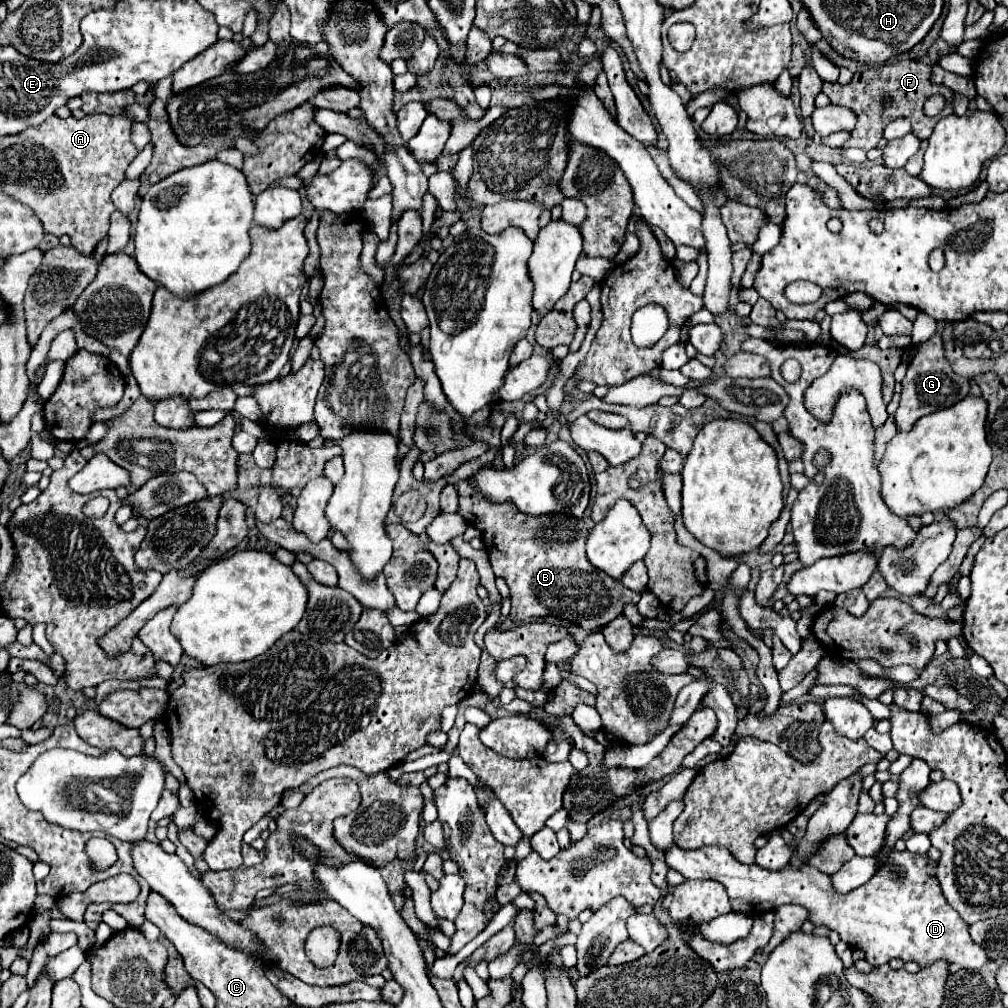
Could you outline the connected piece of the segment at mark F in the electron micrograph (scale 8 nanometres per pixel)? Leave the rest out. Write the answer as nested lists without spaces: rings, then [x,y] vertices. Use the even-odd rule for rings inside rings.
[[[912,59],[896,61],[896,63],[884,63],[884,65],[866,65],[860,71],[856,71],[852,81],[846,85],[824,81],[822,93],[828,95],[828,99],[832,99],[832,103],[838,103],[838,105],[852,109],[858,117],[856,127],[850,131],[850,139],[842,145],[842,149],[876,147],[880,137],[882,137],[884,127],[892,121],[892,117],[910,117],[912,133],[918,135],[920,139],[928,139],[936,121],[940,117],[952,113],[952,91],[946,85],[930,85],[930,65],[920,63],[920,61],[912,61]],[[884,95],[892,97],[892,105],[882,107],[880,99]],[[932,95],[944,95],[944,99],[946,99],[944,111],[938,113],[936,117],[928,117],[922,109],[926,99]]]

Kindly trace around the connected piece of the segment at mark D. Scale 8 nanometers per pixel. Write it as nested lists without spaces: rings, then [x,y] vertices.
[[[718,845],[700,851],[680,847],[668,849],[666,863],[686,879],[720,881],[730,895],[732,911],[744,915],[758,915],[774,911],[786,903],[798,903],[810,911],[810,921],[838,931],[842,941],[862,949],[866,961],[874,967],[888,963],[892,957],[898,957],[904,963],[916,961],[920,967],[944,959],[964,969],[980,969],[988,961],[984,949],[972,941],[968,923],[958,917],[958,911],[952,909],[942,895],[942,887],[936,879],[936,861],[928,855],[916,855],[910,851],[900,853],[894,849],[880,865],[878,873],[866,885],[850,893],[838,893],[832,887],[830,875],[812,865],[786,865],[780,871],[770,871],[760,865],[744,865],[736,861],[728,849]]]

